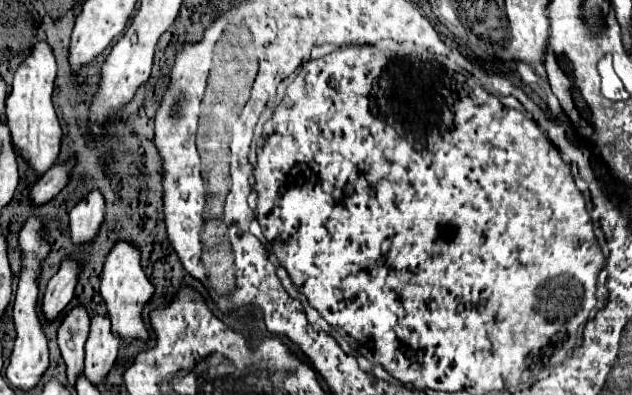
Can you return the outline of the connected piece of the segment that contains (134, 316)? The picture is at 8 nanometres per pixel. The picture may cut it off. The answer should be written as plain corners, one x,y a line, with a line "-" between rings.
119,241
115,245
115,249
111,249
111,253
107,255
103,275
101,275
101,295
107,303
111,331
113,331
113,335
121,337
121,341
125,345
129,345
133,339
149,341
149,331
143,323
141,311
143,311
145,303
151,301
153,293
155,293
155,287
151,285
151,281
147,279
147,275
143,273
141,265
139,265
139,249
131,243

